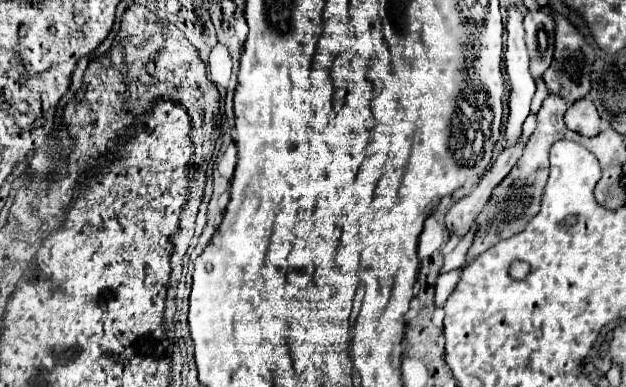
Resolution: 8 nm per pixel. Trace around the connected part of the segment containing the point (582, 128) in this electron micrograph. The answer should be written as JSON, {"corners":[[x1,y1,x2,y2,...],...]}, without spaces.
{"corners":[[580,99,574,105,570,105,570,109,564,115,564,121,572,131,586,137,594,137,602,131,602,119,596,111,596,105,590,99]]}

